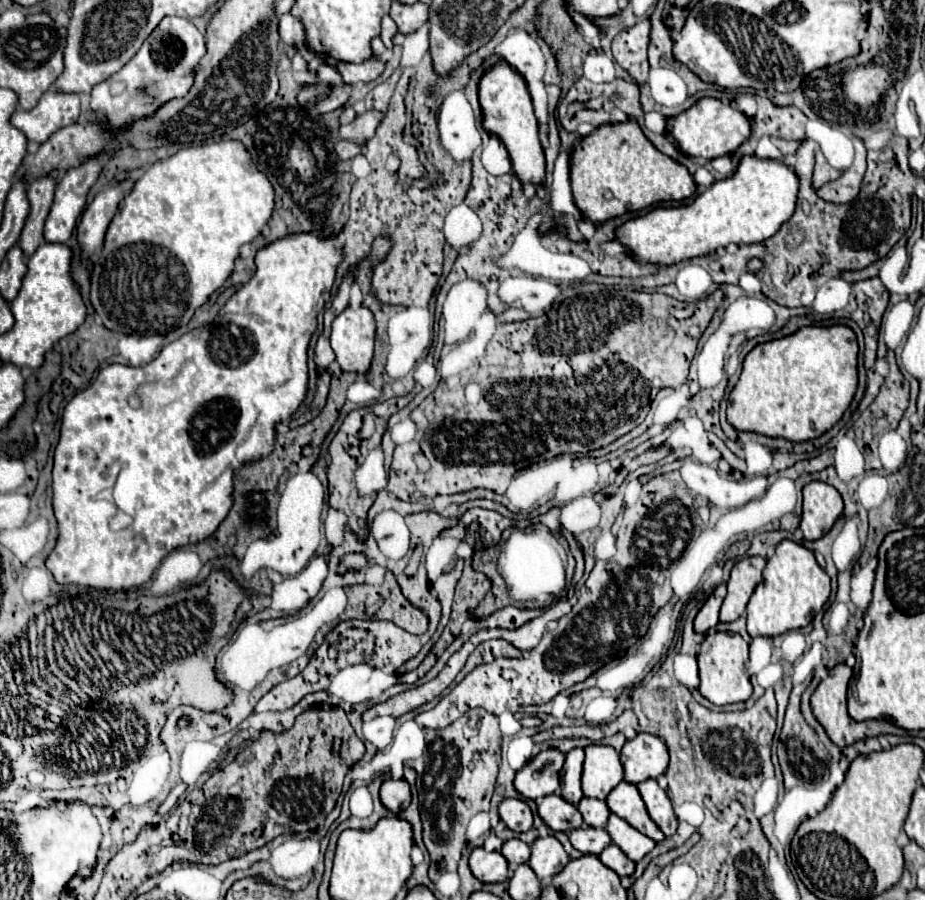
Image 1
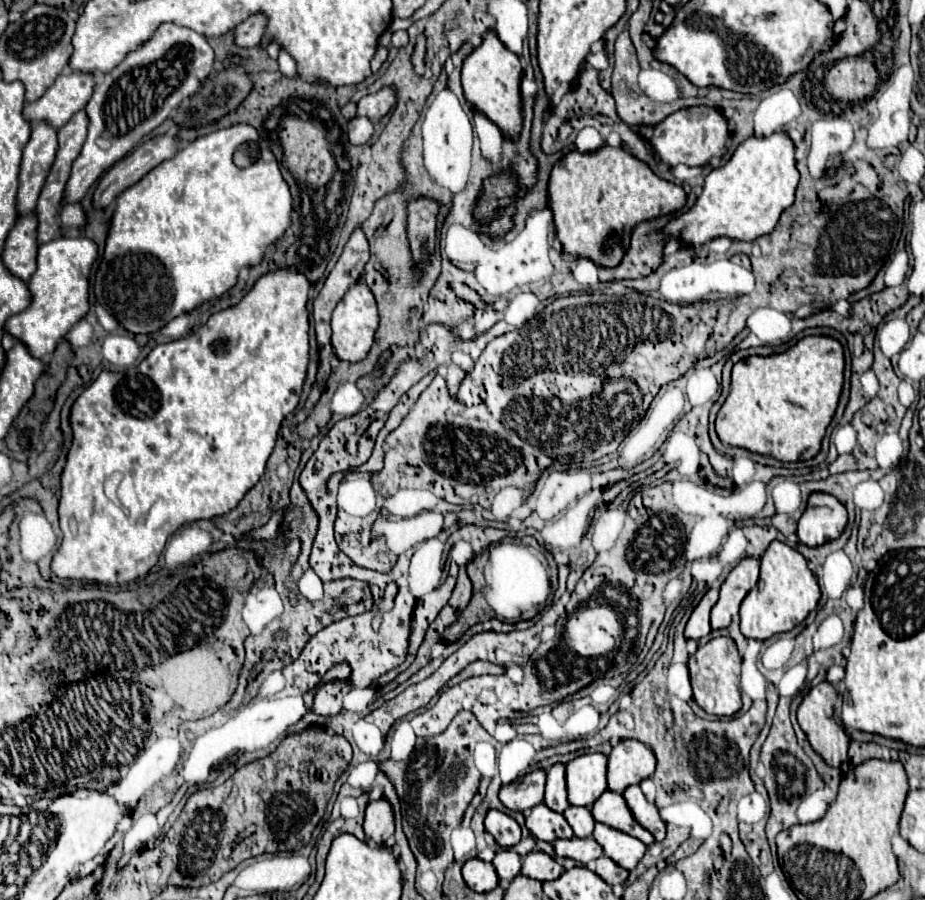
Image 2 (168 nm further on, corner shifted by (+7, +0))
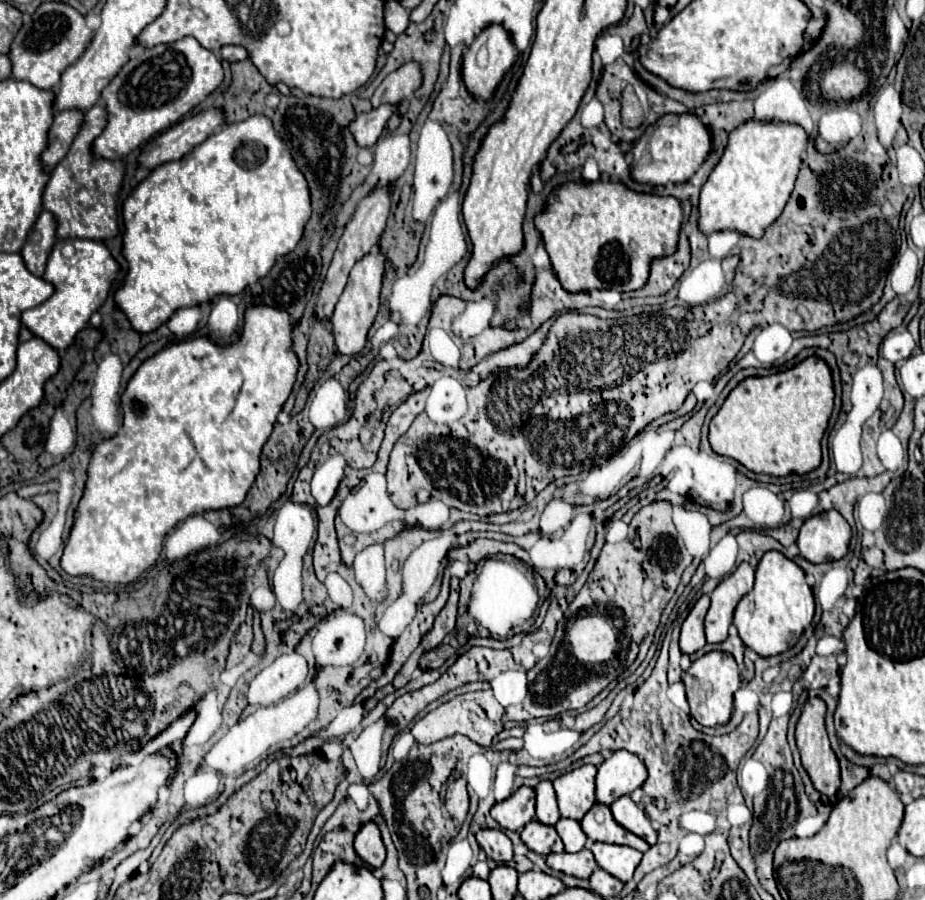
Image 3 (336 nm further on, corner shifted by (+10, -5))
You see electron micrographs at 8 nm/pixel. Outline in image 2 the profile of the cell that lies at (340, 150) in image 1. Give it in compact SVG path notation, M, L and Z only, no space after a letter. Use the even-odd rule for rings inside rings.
M354 117L348 123L348 141L352 145L364 145L374 135L374 123L366 117Z

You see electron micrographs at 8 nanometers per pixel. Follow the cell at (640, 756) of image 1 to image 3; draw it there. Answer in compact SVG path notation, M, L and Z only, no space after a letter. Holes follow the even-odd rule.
M617 750L597 768L595 802L611 806L617 798L631 794L635 788L643 786L645 780L645 764L635 754L627 750Z

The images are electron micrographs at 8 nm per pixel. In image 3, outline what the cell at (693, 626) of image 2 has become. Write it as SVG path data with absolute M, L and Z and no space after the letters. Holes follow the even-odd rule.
M701 596L697 604L693 606L693 610L689 612L687 620L683 622L683 628L681 628L681 652L683 654L695 654L707 644L705 634L703 634L703 620L705 620L707 608L709 608L709 596Z

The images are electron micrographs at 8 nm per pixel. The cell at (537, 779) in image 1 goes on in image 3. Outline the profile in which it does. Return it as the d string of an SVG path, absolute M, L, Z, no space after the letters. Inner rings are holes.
M521 786L511 798L495 804L491 816L501 830L521 832L535 818L535 790Z

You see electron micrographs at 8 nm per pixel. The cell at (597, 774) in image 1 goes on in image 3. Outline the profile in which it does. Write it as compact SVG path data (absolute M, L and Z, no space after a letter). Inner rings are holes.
M585 764L553 780L559 814L563 818L581 822L581 818L595 804L595 774L597 768L593 764Z

